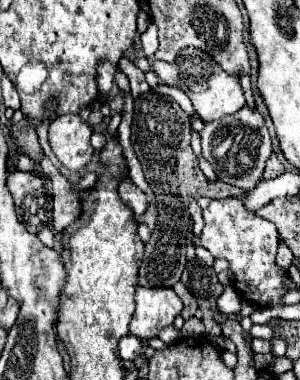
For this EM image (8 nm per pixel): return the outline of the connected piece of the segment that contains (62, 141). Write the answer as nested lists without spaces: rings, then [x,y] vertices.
[[[60,115],[50,121],[48,143],[64,167],[82,171],[82,167],[94,157],[90,135],[92,129],[80,119],[80,115]]]

